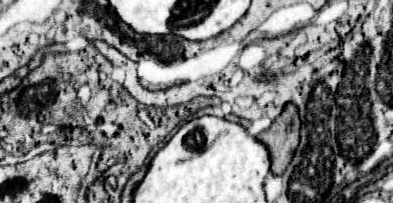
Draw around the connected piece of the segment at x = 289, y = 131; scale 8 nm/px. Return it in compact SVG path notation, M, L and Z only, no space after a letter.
M288 105L284 113L272 123L272 127L258 135L258 141L262 141L268 147L272 167L270 171L274 175L282 175L292 161L294 149L300 141L300 117L298 109L294 105Z

